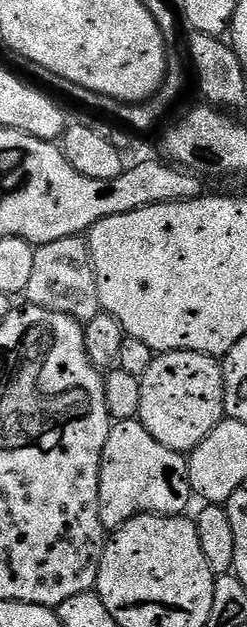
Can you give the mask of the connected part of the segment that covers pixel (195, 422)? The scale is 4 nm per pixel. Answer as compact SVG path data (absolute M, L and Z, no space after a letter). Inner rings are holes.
M196 351L159 353L155 356L152 367L148 367L148 371L141 379L140 411L136 420L145 427L148 435L152 435L152 439L156 439L156 443L164 443L164 447L172 451L189 455L196 446L204 443L206 436L226 417L224 379L219 358Z

